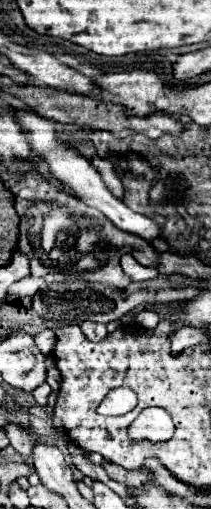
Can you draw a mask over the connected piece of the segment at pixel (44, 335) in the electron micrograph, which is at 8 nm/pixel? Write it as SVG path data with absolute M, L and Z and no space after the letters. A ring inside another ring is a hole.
M44 329L42 333L38 333L34 337L34 341L36 341L36 347L40 349L42 355L52 355L52 351L54 351L54 333L50 329Z

